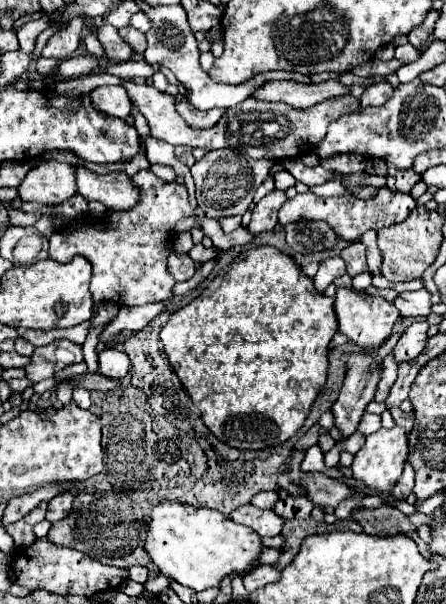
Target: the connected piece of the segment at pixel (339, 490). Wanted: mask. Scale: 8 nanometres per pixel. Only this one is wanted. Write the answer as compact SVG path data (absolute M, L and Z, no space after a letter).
M294 451L290 467L288 467L290 469L290 477L292 477L292 483L302 485L302 487L308 489L308 499L314 505L318 505L318 507L322 507L322 505L336 507L340 501L344 501L344 499L348 499L352 495L352 491L344 483L336 483L328 475L300 471L302 459L304 459L304 453L302 451Z

